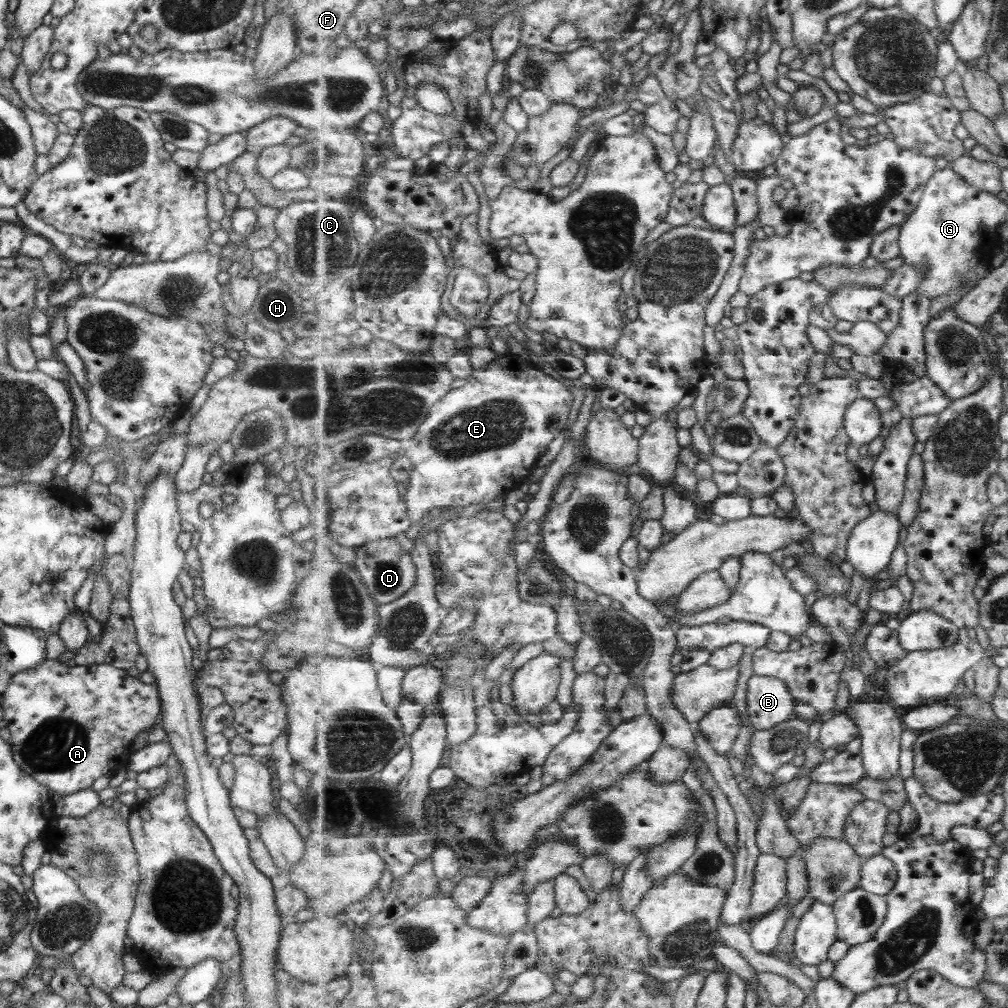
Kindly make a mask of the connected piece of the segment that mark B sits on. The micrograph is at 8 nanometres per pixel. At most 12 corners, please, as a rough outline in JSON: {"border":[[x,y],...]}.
{"border":[[753,674],[747,713],[755,730],[795,716],[800,702],[781,679]]}

